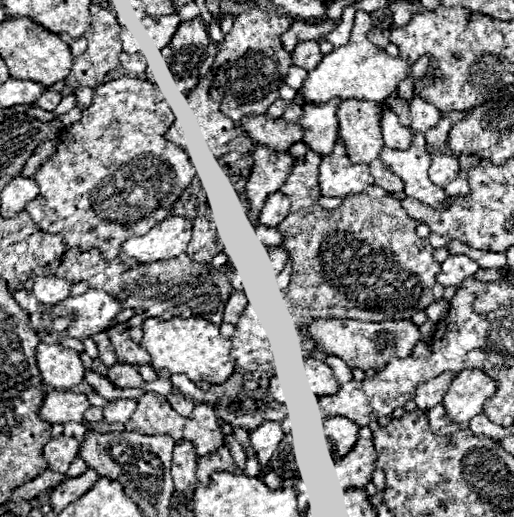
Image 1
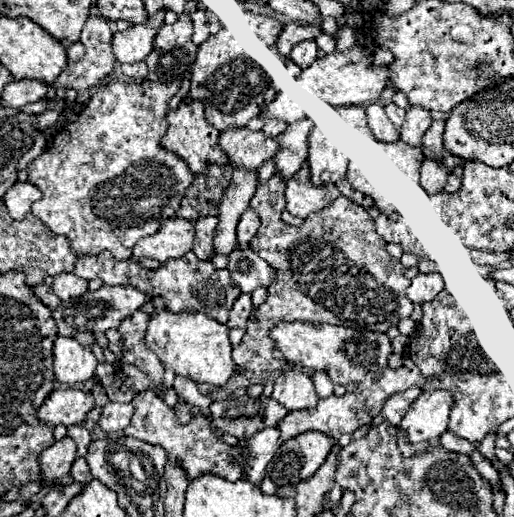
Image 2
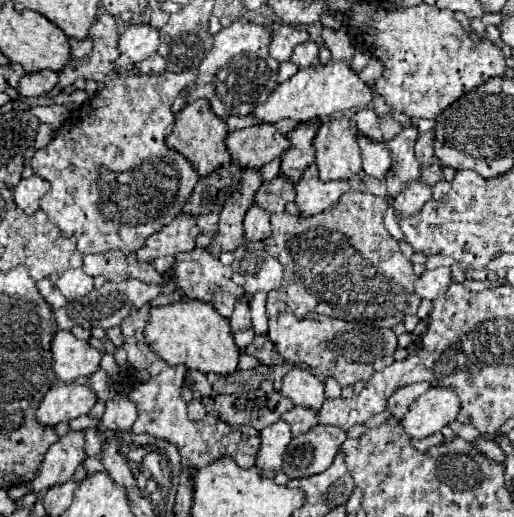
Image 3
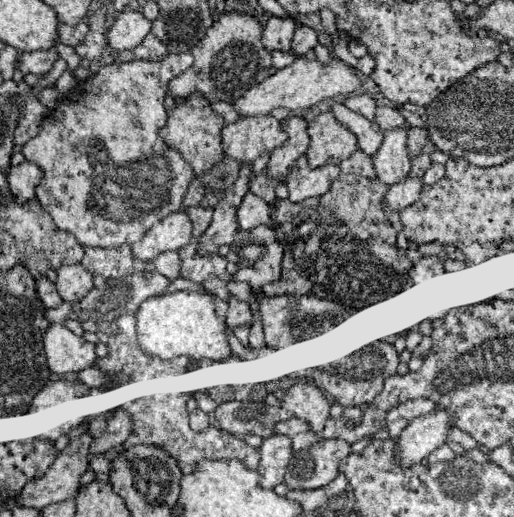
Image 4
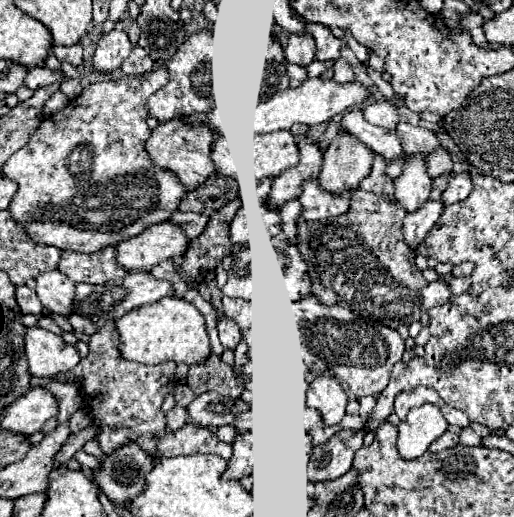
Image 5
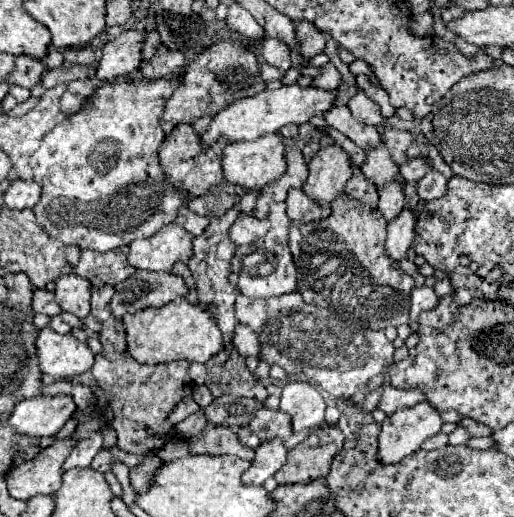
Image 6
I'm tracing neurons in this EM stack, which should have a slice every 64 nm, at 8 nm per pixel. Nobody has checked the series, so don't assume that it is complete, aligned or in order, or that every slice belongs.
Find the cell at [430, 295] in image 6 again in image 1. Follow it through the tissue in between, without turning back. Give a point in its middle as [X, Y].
[455, 270]

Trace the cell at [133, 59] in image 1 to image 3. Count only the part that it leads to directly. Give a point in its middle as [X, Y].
[155, 64]

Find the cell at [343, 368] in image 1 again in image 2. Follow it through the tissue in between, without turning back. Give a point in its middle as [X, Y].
[325, 386]

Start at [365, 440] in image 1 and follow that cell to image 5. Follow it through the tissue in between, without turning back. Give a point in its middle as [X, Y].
[335, 502]

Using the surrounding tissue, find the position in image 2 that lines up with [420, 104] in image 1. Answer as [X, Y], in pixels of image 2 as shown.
[413, 103]

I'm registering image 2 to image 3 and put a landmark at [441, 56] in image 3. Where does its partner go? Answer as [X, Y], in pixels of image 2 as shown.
[453, 48]

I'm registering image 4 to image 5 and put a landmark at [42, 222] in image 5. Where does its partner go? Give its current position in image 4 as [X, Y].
[66, 212]

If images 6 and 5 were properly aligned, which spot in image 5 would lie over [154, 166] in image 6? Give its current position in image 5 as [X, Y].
[138, 166]

